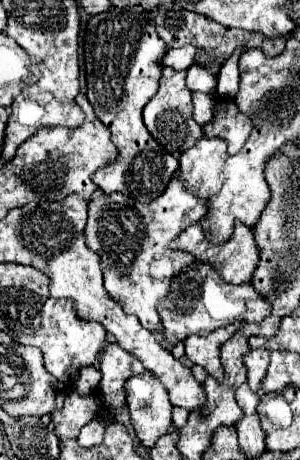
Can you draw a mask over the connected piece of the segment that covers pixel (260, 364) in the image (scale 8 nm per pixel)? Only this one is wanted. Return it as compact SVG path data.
M252 348L248 354L244 354L244 364L248 364L248 382L252 388L256 388L256 392L260 392L260 380L268 368L268 356L270 352L266 348Z

